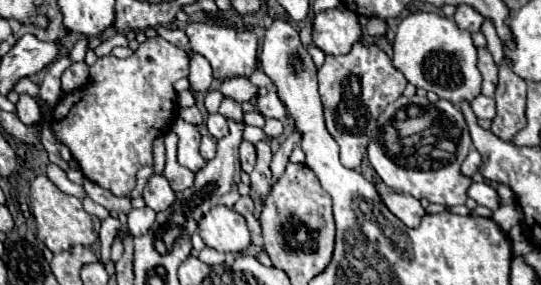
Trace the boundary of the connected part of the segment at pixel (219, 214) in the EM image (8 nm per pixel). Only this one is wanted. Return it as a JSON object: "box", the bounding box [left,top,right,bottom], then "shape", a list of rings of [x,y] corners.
{"box":[197,205,249,253],"shape":[[[225,205],[211,207],[201,219],[197,233],[205,241],[205,245],[217,251],[233,251],[241,253],[249,247],[249,229],[243,215],[235,213]]]}

